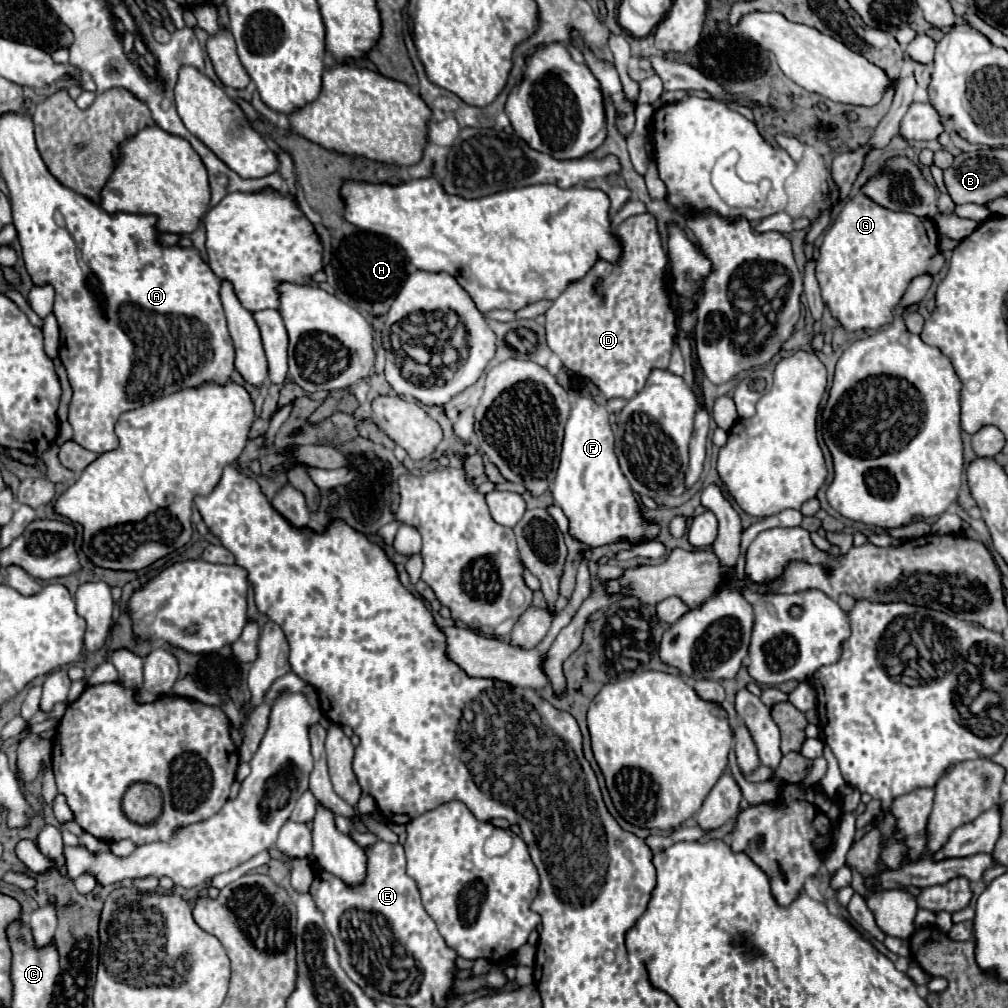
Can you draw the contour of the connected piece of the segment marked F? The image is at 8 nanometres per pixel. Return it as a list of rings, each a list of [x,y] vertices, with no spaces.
[[[578,396],[570,410],[552,496],[554,504],[560,506],[570,520],[570,534],[586,546],[612,544],[622,538],[640,542],[642,538],[654,538],[660,530],[656,524],[642,520],[638,502],[614,454],[614,434],[608,424],[608,412],[590,396]]]

